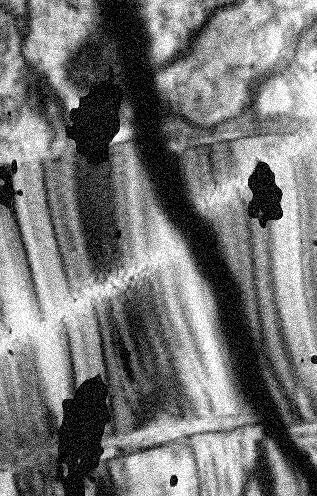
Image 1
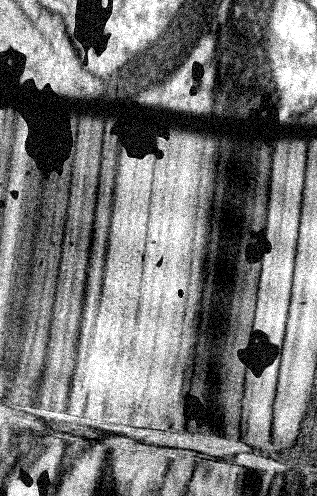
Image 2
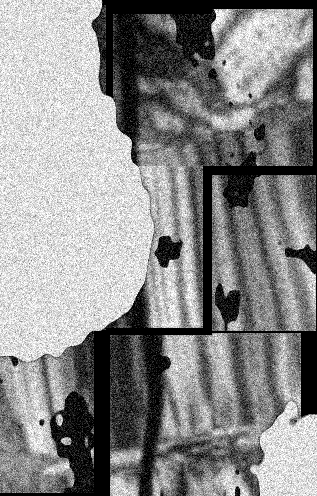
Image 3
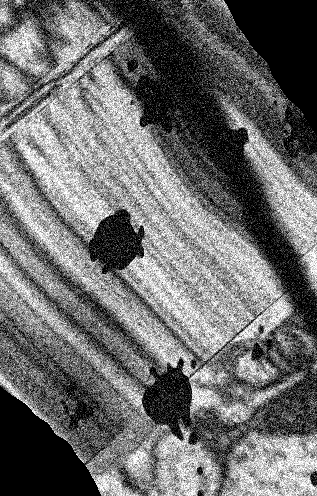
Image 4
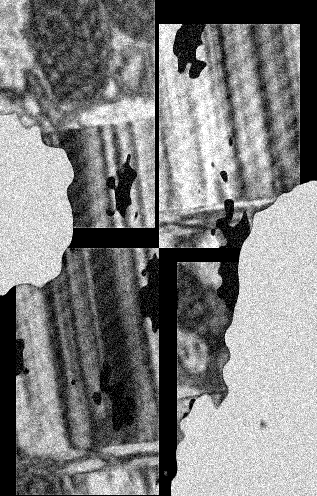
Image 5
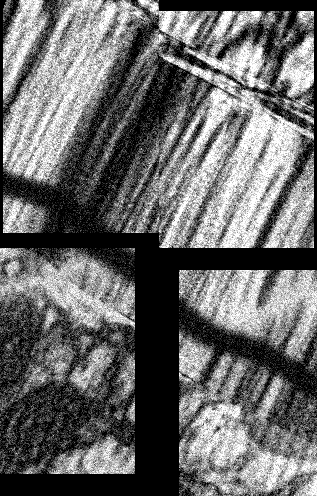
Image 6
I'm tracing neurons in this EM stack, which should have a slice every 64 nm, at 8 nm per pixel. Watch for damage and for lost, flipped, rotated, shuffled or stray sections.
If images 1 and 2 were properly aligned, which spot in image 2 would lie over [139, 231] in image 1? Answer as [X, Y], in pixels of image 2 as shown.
[199, 199]

